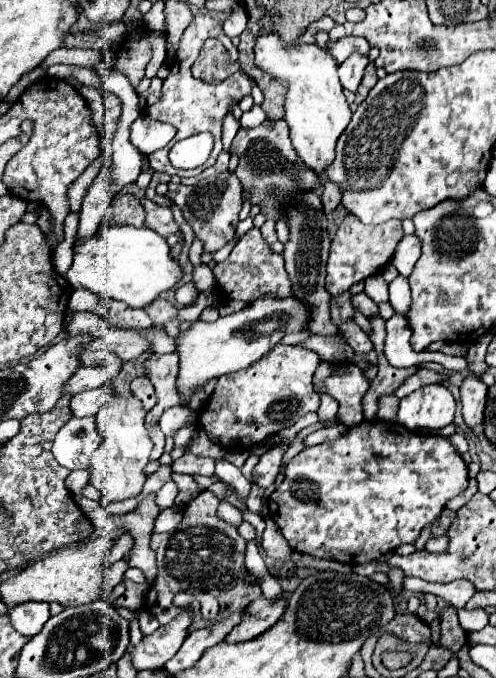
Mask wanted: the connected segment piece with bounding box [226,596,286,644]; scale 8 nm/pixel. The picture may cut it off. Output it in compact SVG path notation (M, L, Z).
M260 596L246 608L244 620L226 636L226 642L236 644L236 642L248 642L258 638L280 620L284 608L286 608L284 600L276 600L276 604L268 604L268 600Z

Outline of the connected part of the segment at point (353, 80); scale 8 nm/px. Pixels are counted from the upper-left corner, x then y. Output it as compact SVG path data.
M350 56L344 64L340 64L338 74L340 74L340 84L348 92L356 92L360 86L360 80L364 76L364 68L368 64L368 56Z

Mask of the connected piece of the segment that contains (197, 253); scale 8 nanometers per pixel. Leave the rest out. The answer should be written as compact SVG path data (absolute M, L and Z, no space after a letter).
M195 238L189 250L189 260L194 266L200 266L203 264L201 260L201 254L203 253L203 243Z

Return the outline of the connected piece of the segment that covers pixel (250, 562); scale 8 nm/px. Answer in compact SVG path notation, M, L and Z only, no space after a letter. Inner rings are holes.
M252 540L246 548L246 568L252 568L252 572L260 572L260 576L264 576L264 568L266 568L266 562L256 546L256 540Z

